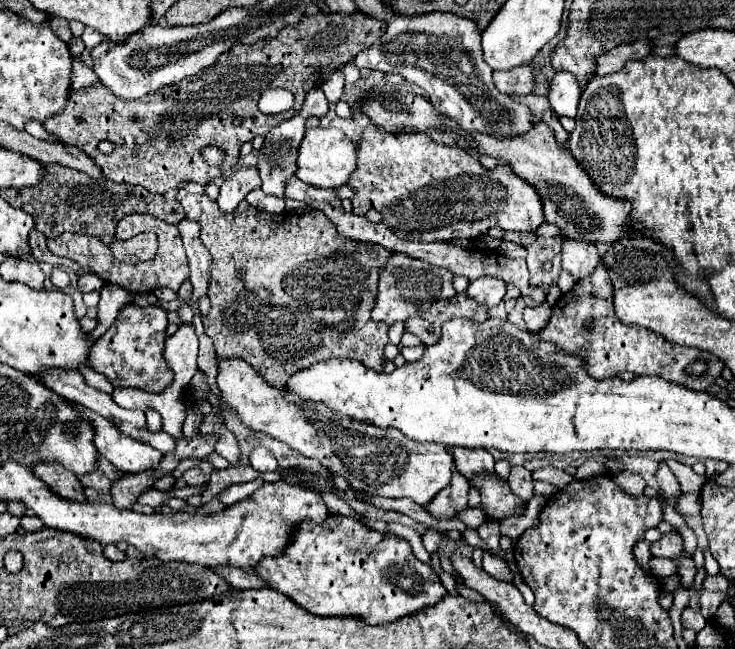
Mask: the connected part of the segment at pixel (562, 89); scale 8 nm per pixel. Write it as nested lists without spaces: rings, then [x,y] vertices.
[[[558,72],[550,84],[548,100],[550,100],[552,110],[558,116],[572,116],[574,118],[580,94],[582,94],[580,82],[568,72]]]

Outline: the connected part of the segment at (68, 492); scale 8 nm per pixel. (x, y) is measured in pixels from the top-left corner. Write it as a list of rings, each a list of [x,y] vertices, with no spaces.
[[[56,462],[36,464],[34,474],[42,482],[46,482],[46,486],[60,498],[64,498],[68,502],[84,502],[86,500],[84,486],[80,484],[80,480],[74,474],[68,474],[68,470],[64,470],[62,466],[56,466]]]

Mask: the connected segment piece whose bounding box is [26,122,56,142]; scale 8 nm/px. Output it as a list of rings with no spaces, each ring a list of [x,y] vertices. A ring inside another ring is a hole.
[[[28,122],[28,124],[26,124],[26,132],[32,134],[32,136],[36,136],[36,138],[44,138],[44,140],[56,142],[56,138],[39,122]]]

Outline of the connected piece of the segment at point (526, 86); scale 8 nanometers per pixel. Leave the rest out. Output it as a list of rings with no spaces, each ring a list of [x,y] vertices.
[[[524,64],[524,66],[516,66],[516,70],[508,70],[508,74],[494,72],[492,78],[494,78],[494,86],[500,92],[524,96],[534,92],[536,74],[538,74],[538,68],[534,64]]]

